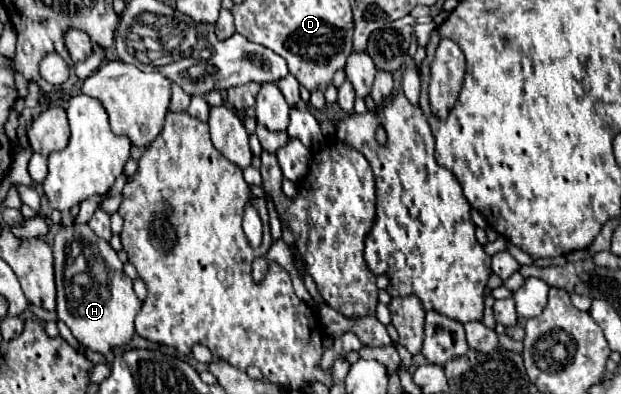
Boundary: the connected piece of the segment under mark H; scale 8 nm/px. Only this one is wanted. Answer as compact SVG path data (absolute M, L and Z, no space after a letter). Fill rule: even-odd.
M64 225L54 239L56 273L56 315L68 325L72 335L88 349L108 355L112 349L128 345L134 335L134 317L142 303L132 289L132 279L122 271L122 261L108 241L96 237L88 225Z

